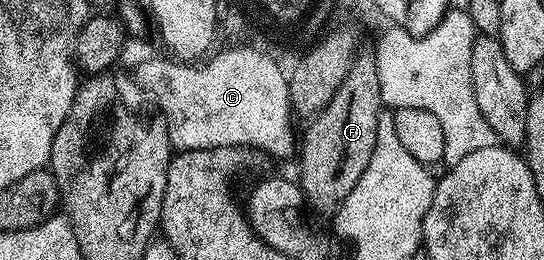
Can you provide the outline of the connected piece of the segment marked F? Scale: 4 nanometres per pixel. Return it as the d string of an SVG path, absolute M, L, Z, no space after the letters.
M356 55L349 74L341 82L337 94L310 121L307 133L302 133L301 149L297 154L299 176L297 183L310 207L319 212L334 214L339 203L357 186L357 178L365 174L369 158L377 146L377 126L385 105L381 98L381 82L374 55Z

